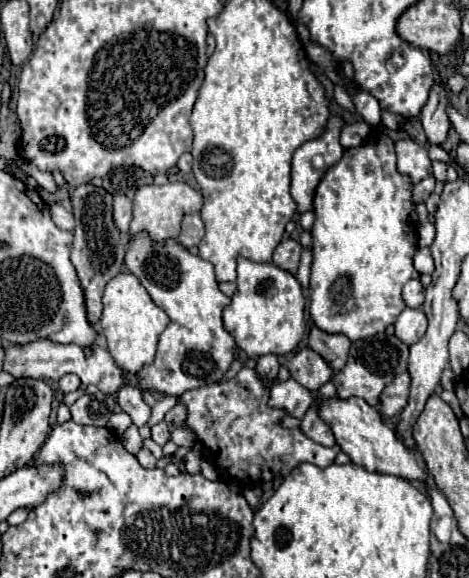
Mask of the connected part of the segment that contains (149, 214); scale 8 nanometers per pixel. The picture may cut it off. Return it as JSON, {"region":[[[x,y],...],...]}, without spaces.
{"region":[[[183,181],[177,183],[167,183],[167,185],[145,185],[139,187],[133,199],[133,221],[131,221],[131,235],[145,229],[155,241],[165,241],[169,237],[179,235],[181,219],[185,213],[193,213],[201,209],[201,193],[189,187]]]}

